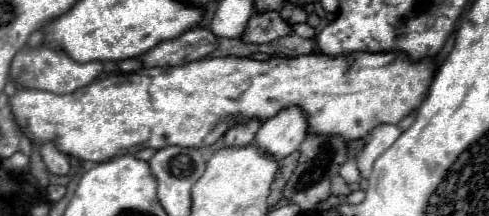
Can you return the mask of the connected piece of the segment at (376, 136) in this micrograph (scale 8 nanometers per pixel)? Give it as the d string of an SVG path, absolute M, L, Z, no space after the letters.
M391 124L377 126L367 136L367 146L361 150L361 154L357 158L357 166L359 166L359 172L363 178L369 178L373 162L377 160L377 156L381 156L381 152L385 152L385 148L389 148L389 144L393 144L393 140L397 140L397 136L401 136L401 128L391 126Z

